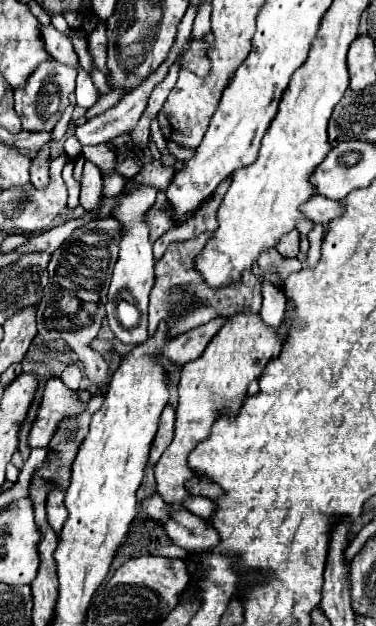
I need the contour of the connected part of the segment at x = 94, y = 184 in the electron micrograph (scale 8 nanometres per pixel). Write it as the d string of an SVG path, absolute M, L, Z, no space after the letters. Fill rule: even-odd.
M85 161L83 177L81 177L81 197L79 197L85 211L93 211L103 203L101 187L103 187L103 175L99 167L93 165L91 161Z

